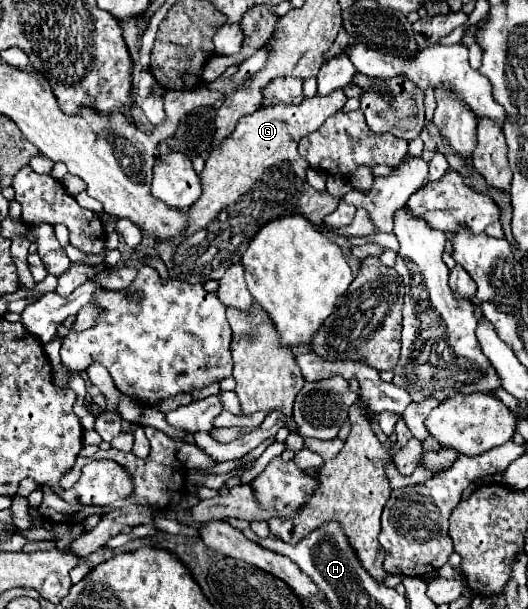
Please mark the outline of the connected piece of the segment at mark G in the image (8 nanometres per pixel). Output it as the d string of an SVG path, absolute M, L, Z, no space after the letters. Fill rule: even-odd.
M335 89L331 95L315 95L299 105L285 105L285 103L269 105L269 107L263 105L255 113L241 117L231 137L227 137L217 149L213 149L205 161L205 169L199 175L203 193L199 201L195 201L195 205L191 205L191 209L187 211L189 225L185 233L163 245L157 243L157 253L169 269L169 277L187 283L205 283L209 279L219 281L229 265L241 261L243 253L247 251L257 231L273 219L287 215L303 215L313 225L321 225L323 217L337 209L339 197L331 197L329 193L319 193L307 183L305 177L307 161L297 153L297 143L301 137L317 131L325 123L325 119L331 117L335 111L339 111L345 103L347 103L345 89ZM203 233L207 241L189 239L191 235L203 235Z

